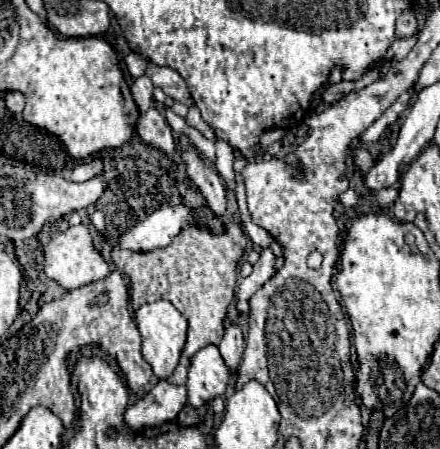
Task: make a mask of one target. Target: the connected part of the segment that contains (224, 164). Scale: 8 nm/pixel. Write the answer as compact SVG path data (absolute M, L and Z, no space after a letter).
M215 139L215 149L217 149L217 159L215 159L215 167L219 171L219 175L227 181L229 189L235 189L235 171L233 171L233 147L223 141L223 139Z

